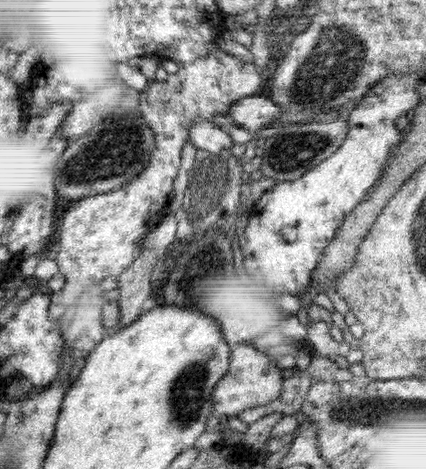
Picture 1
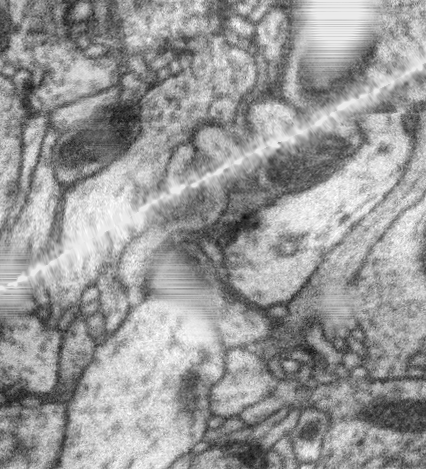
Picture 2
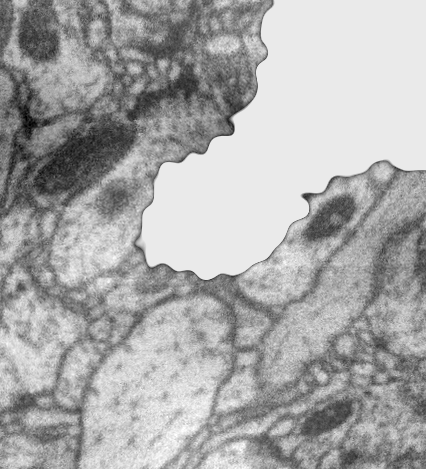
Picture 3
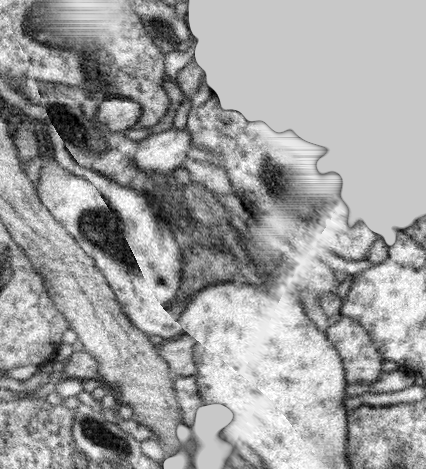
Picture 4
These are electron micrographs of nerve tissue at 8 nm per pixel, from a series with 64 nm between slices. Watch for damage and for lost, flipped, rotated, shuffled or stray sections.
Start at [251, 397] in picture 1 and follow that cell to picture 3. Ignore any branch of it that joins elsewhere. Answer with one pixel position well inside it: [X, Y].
[239, 389]

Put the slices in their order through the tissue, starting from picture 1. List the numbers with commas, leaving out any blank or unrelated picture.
1, 2, 3, 4

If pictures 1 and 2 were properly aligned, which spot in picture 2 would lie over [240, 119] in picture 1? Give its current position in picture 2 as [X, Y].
[244, 119]

